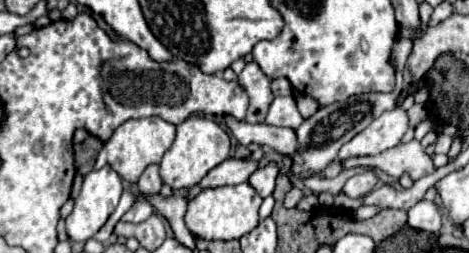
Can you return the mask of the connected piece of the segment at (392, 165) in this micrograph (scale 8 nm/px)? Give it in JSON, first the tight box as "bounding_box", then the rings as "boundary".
{"bounding_box":[343,141,433,179],"boundary":[[[411,141],[405,145],[397,145],[393,149],[387,149],[375,157],[353,157],[343,161],[343,167],[377,167],[387,171],[393,179],[399,179],[403,171],[407,171],[411,175],[411,179],[421,179],[425,175],[431,173],[433,169],[433,161],[431,157],[425,153],[425,149],[421,147],[419,141]]]}

